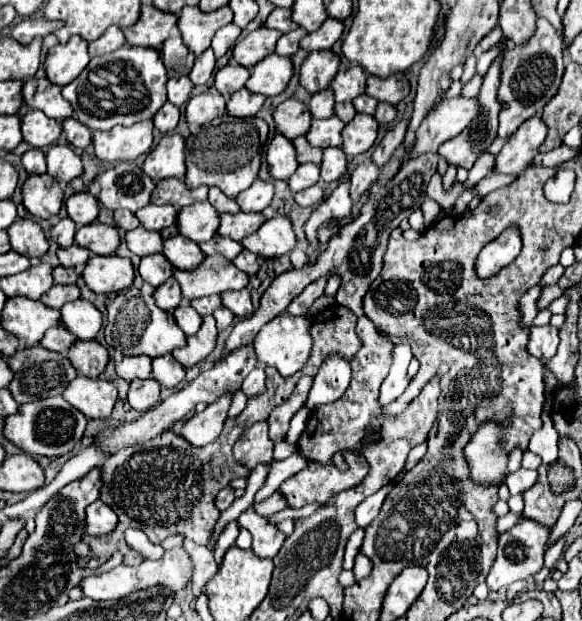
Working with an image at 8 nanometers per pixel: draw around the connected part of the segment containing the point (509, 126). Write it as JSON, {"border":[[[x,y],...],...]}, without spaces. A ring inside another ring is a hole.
{"border":[[[537,20],[537,30],[535,34],[519,44],[511,46],[505,52],[503,58],[503,72],[501,72],[501,86],[499,86],[499,102],[501,102],[501,112],[499,112],[499,130],[497,138],[507,138],[517,130],[517,122],[525,122],[527,118],[539,114],[545,104],[557,94],[559,82],[563,78],[563,42],[555,28],[545,20]]]}

